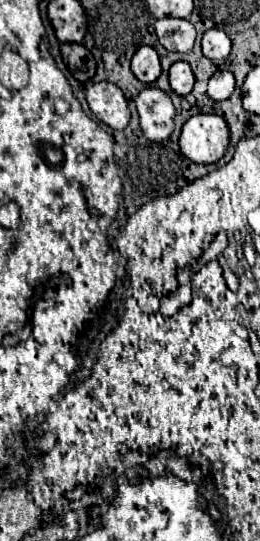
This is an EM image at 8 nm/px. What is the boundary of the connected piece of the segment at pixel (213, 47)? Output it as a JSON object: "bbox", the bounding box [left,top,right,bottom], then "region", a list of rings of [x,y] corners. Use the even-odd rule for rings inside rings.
{"bbox":[201,28,231,60],"region":[[[211,28],[203,34],[201,46],[203,46],[203,54],[211,60],[223,60],[231,52],[229,36],[223,30],[217,30],[217,28]]]}

